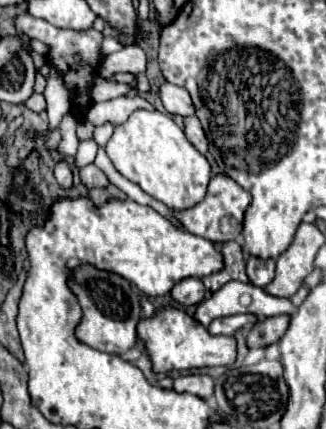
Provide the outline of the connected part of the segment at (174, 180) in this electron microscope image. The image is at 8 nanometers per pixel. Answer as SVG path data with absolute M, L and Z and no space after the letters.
M137 110L125 124L119 124L105 144L107 156L119 174L139 184L147 194L165 202L173 210L189 210L207 194L211 164L191 146L185 132L165 114Z

